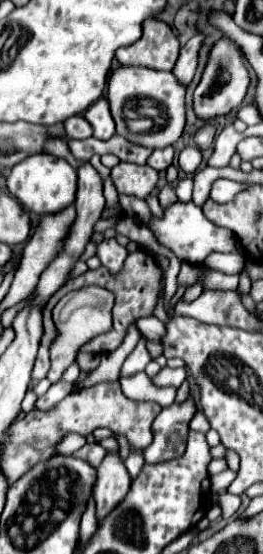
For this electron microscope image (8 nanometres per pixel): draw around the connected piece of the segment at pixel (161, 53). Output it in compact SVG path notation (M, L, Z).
M159 19L143 23L143 35L129 47L117 49L121 65L143 65L149 69L171 71L179 57L179 39L173 29Z

